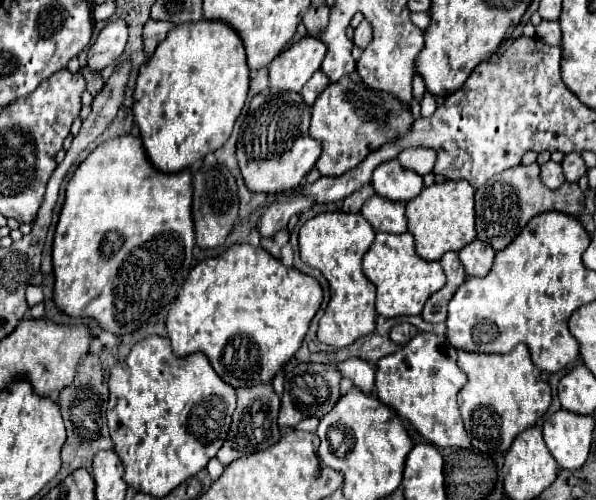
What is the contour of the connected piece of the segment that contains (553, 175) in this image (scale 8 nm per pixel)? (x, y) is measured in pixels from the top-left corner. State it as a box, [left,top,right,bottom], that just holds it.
[542,161,564,189]

